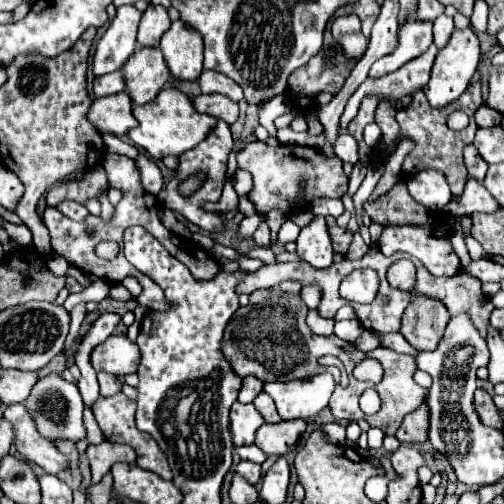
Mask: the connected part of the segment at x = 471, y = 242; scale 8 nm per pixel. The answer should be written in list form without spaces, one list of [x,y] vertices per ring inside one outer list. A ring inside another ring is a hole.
[[[466,235],[464,237],[466,239],[466,245],[468,245],[468,253],[470,253],[470,257],[472,257],[472,261],[478,261],[478,259],[484,259],[488,253],[482,249],[482,245],[476,241],[476,239],[472,239],[470,235]]]

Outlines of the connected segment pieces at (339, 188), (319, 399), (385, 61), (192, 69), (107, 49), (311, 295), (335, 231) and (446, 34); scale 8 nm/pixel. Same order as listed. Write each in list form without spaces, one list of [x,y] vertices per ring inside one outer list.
[[[262,141],[248,143],[238,153],[238,167],[252,173],[254,189],[250,191],[250,199],[256,203],[258,213],[268,213],[270,209],[280,209],[286,215],[294,213],[288,209],[294,209],[294,199],[300,195],[300,181],[306,183],[304,199],[306,203],[314,197],[342,197],[346,193],[348,179],[342,171],[342,161],[338,157],[326,159],[312,147],[300,147],[300,145],[278,145],[268,147]]]
[[[330,373],[294,381],[272,381],[264,391],[274,399],[282,419],[310,419],[318,415],[330,401],[334,379]]]
[[[410,19],[400,27],[398,35],[400,35],[398,49],[394,53],[374,61],[374,65],[370,67],[370,77],[372,79],[384,77],[386,73],[392,73],[392,71],[400,69],[410,59],[422,55],[432,45],[432,23]]]
[[[174,21],[172,27],[162,35],[160,49],[164,53],[166,65],[176,79],[196,81],[202,73],[202,35],[186,25],[184,21]]]
[[[132,5],[118,7],[118,15],[96,45],[92,61],[94,75],[106,75],[122,69],[122,65],[136,49],[136,31],[140,15],[142,13]]]
[[[310,285],[310,287],[302,289],[302,301],[306,303],[308,309],[316,309],[318,303],[320,303],[320,297],[322,297],[322,289],[320,287]]]
[[[328,217],[326,225],[328,225],[328,233],[330,233],[330,239],[332,239],[332,245],[334,245],[334,253],[346,253],[350,241],[352,241],[352,233],[348,229],[338,227],[334,217]]]
[[[448,15],[436,17],[433,22],[434,45],[436,45],[438,49],[442,49],[442,47],[448,43],[452,31],[454,31],[454,21],[452,21],[452,17],[448,17]]]

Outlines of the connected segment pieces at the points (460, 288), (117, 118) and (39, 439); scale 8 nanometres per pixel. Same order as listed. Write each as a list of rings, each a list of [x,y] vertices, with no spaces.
[[[412,259],[412,263],[418,269],[416,291],[442,301],[450,315],[470,313],[476,329],[486,337],[486,325],[494,305],[490,301],[486,301],[484,305],[478,301],[478,297],[482,295],[480,281],[476,277],[470,277],[468,273],[458,273],[454,277],[434,277],[416,259]]]
[[[124,91],[118,95],[96,99],[90,107],[88,117],[90,121],[94,121],[100,133],[112,133],[116,137],[128,133],[138,125],[132,115],[132,101]]]
[[[22,403],[6,407],[4,417],[14,427],[16,449],[20,455],[40,465],[50,475],[58,475],[60,471],[70,467],[70,461],[56,449],[56,445],[38,433],[32,415],[26,411]]]

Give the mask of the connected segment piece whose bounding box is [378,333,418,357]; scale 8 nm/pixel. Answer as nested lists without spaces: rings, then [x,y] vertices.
[[[386,333],[386,335],[378,335],[380,337],[380,345],[386,345],[398,353],[410,353],[412,357],[416,357],[418,351],[400,335],[400,333]]]

